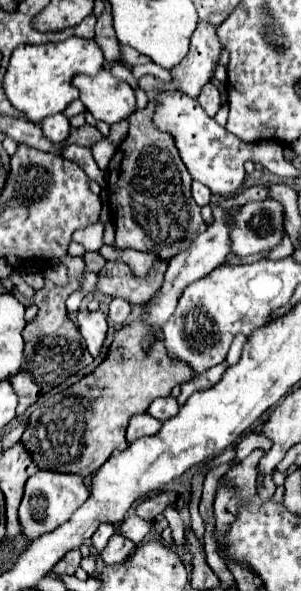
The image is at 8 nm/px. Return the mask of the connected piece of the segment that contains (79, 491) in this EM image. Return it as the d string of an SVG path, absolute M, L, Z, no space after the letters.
M36 472L34 476L28 478L26 490L24 490L24 498L22 498L22 504L18 508L18 518L20 518L22 530L32 540L36 540L38 536L42 536L46 532L52 532L54 528L58 528L60 524L70 520L70 516L86 502L88 494L90 492L84 486L82 476L78 476L78 474Z

